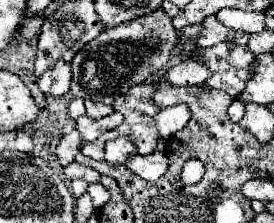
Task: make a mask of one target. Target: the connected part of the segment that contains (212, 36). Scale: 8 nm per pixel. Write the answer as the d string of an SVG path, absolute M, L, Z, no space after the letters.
M208 16L204 22L204 30L202 34L198 36L196 44L200 48L208 48L208 46L214 46L218 42L236 42L236 44L246 44L248 42L248 34L244 32L236 32L230 28L224 28L224 24L220 24L216 20L216 16Z

